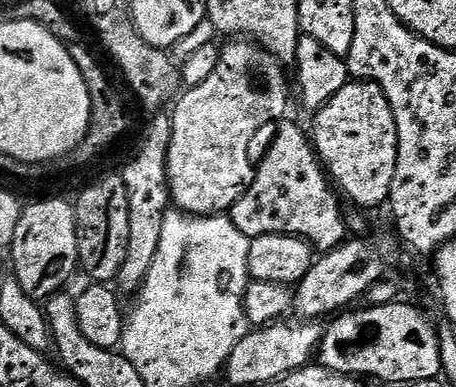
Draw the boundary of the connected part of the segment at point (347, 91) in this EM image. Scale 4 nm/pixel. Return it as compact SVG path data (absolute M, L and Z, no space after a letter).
M349 81L313 119L310 139L331 182L360 207L387 204L396 168L396 122L384 90L376 83Z

